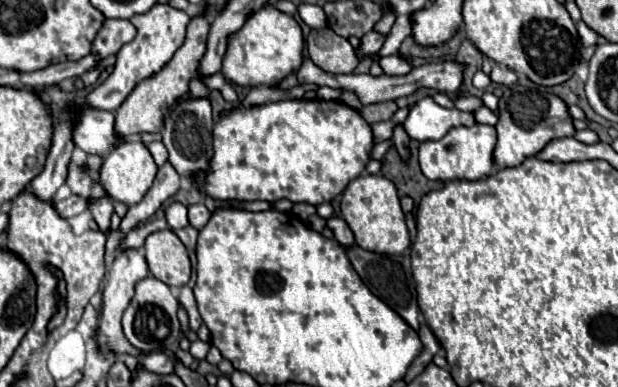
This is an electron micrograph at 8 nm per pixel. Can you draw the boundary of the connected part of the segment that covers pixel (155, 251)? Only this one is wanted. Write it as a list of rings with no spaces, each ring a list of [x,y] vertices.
[[[159,230],[145,240],[145,260],[149,272],[169,286],[183,286],[189,282],[191,264],[183,242],[173,230]]]

